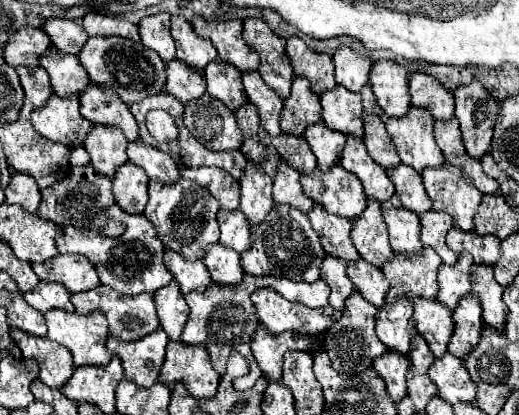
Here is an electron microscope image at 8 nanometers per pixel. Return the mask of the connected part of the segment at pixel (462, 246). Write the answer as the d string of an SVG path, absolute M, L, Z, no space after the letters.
M453 227L447 233L447 245L455 251L469 251L475 259L475 263L487 263L487 265L495 265L495 261L501 257L501 249L499 249L499 237L491 237L491 235L477 235L475 231L467 231L463 233L459 227Z

